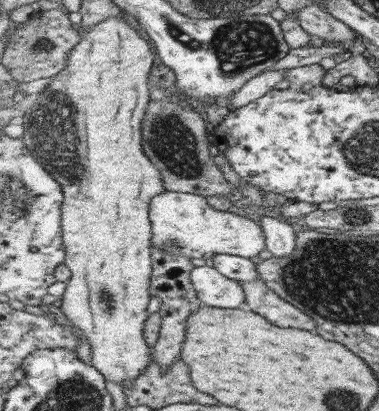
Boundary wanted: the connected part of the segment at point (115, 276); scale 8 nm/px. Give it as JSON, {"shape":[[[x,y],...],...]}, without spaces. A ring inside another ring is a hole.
{"shape":[[[110,17],[103,22],[86,29],[86,36],[82,37],[80,43],[70,50],[68,54],[68,66],[64,68],[56,77],[54,77],[49,85],[37,96],[36,102],[30,109],[26,110],[28,120],[26,122],[26,145],[30,151],[34,151],[34,155],[38,155],[38,159],[42,159],[42,163],[46,163],[46,167],[50,167],[50,171],[54,171],[56,167],[56,179],[62,185],[62,193],[64,193],[64,203],[62,203],[62,231],[64,231],[64,245],[66,245],[66,261],[64,265],[70,271],[70,278],[65,282],[64,291],[60,297],[59,309],[62,317],[67,318],[74,323],[87,337],[91,346],[91,365],[97,367],[106,379],[117,383],[125,390],[132,388],[134,379],[138,378],[146,367],[150,366],[153,360],[153,349],[148,346],[145,341],[146,322],[149,321],[148,303],[150,303],[151,282],[153,280],[153,221],[151,221],[151,204],[153,200],[167,193],[164,186],[164,178],[160,168],[146,156],[144,151],[144,135],[142,135],[142,123],[144,117],[148,113],[152,95],[150,95],[150,69],[156,63],[156,51],[150,39],[144,38],[143,29],[136,29],[130,23],[126,23],[126,19],[118,17]]]}

